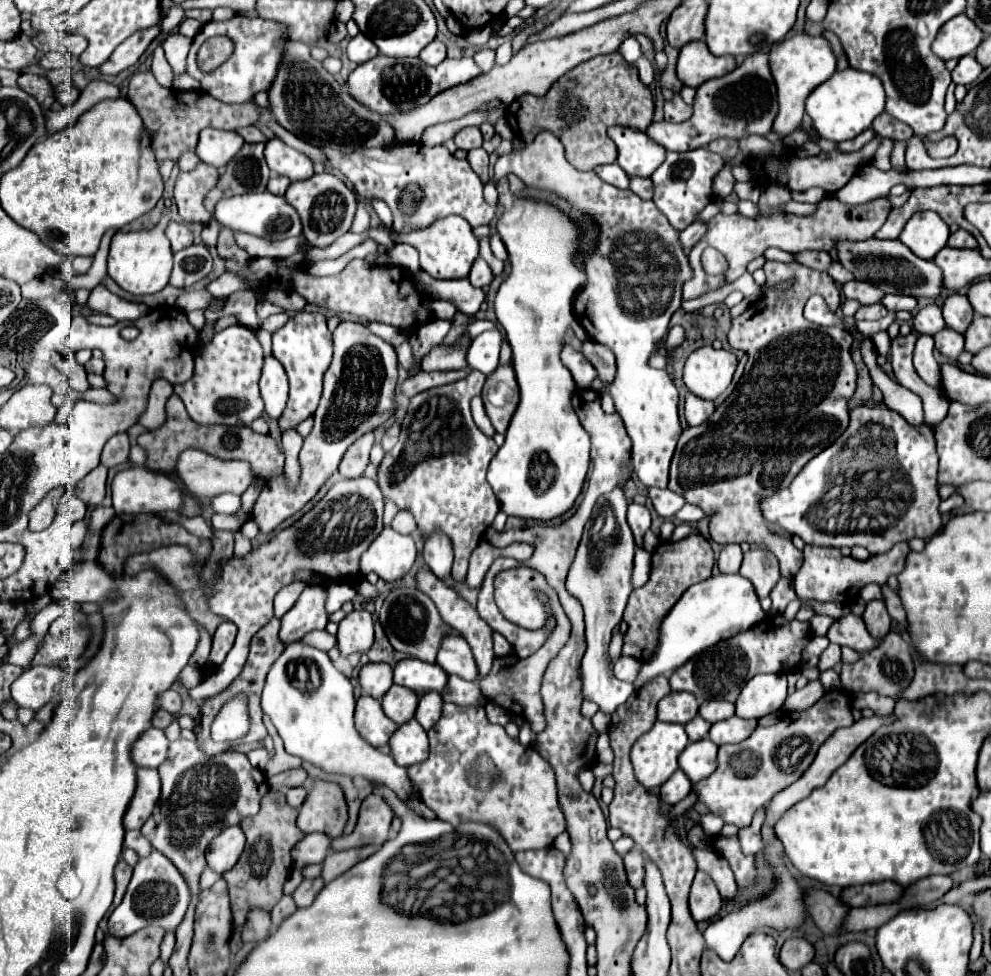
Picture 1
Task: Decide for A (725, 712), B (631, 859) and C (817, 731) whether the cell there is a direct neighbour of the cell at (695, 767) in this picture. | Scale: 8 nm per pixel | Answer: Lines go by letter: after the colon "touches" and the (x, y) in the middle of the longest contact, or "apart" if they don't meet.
A: apart
B: apart
C: touches (712, 771)

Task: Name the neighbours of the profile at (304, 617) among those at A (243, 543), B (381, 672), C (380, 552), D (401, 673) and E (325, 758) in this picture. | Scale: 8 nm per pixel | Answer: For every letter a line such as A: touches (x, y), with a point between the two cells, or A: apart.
A: apart
B: apart
C: apart
D: apart
E: touches (293, 642)

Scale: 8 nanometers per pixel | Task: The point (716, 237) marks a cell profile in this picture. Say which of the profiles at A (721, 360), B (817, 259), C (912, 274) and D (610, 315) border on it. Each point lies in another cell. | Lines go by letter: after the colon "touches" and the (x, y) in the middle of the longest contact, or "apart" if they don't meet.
A: apart
B: touches (812, 249)
C: touches (854, 241)
D: touches (687, 278)

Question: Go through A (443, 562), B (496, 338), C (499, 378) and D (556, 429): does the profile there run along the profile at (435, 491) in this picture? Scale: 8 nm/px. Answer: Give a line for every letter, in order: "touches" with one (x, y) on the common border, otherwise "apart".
A: touches (450, 545)
B: touches (479, 371)
C: touches (483, 385)
D: touches (488, 481)

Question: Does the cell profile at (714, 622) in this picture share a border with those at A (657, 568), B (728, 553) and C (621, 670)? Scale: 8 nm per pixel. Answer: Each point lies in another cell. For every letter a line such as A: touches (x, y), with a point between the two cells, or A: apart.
A: touches (668, 613)
B: touches (729, 573)
C: touches (637, 672)

